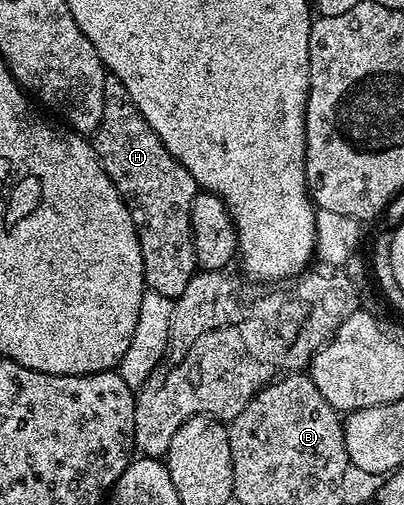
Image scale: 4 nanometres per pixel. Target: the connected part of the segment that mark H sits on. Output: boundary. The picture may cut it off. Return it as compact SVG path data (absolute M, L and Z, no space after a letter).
M110 74L104 77L102 122L90 143L102 170L114 182L126 210L130 210L142 250L145 285L175 302L198 271L190 226L190 206L198 191L195 178L162 146L162 138L150 130L150 122L142 118L126 86Z

